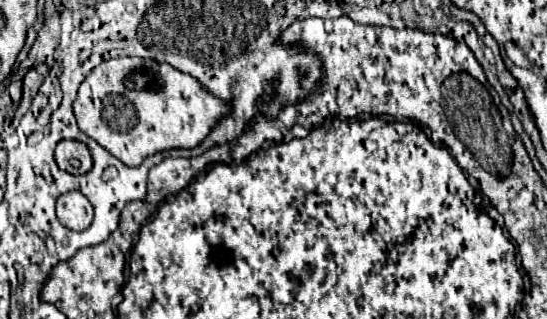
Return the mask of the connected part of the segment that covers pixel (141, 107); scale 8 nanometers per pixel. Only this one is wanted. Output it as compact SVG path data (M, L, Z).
M121 57L97 65L79 85L79 95L73 103L73 113L77 117L79 129L95 139L101 147L105 147L121 163L131 167L141 165L145 157L161 151L197 147L211 131L211 125L215 125L215 121L227 111L227 105L223 105L223 101L217 97L211 97L211 93L203 91L199 81L195 81L191 75L171 69L171 65L141 57Z

